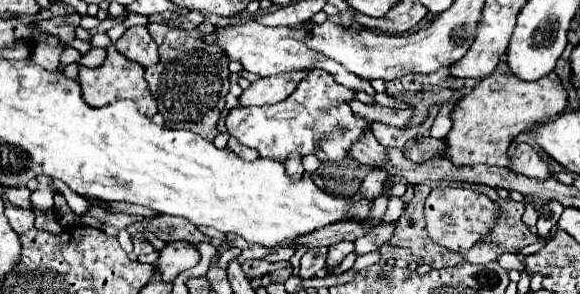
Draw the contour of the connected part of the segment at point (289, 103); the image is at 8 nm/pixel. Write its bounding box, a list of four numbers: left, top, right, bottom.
[225,69,369,163]

